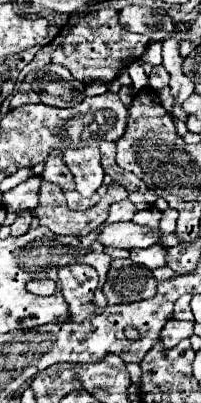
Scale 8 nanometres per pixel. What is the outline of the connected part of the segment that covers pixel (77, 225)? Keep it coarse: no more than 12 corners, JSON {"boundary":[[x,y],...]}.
{"boundary":[[43,180],[33,216],[55,234],[93,232],[109,206],[125,200],[125,186],[111,182],[99,204],[69,210],[63,190]]}

